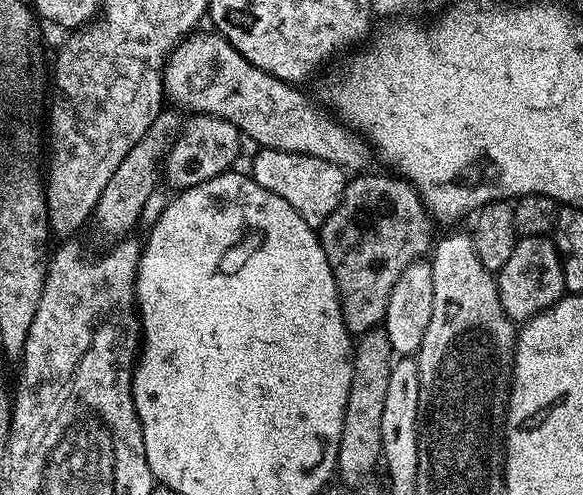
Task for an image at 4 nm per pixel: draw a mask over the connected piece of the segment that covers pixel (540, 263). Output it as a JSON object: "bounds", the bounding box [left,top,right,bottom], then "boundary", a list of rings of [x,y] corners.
{"bounds":[497,236,565,323],"boundary":[[[550,236],[519,237],[505,267],[497,274],[499,298],[505,315],[513,323],[526,323],[541,311],[553,307],[565,295],[563,259]]]}

